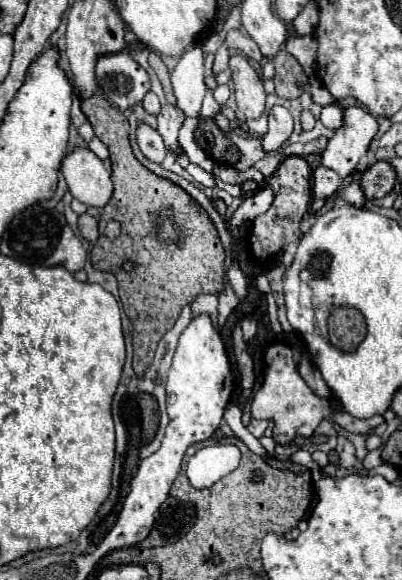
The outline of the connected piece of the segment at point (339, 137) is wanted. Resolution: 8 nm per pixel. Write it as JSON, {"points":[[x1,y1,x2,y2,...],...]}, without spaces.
{"points":[[358,105,344,107,342,127,328,139,322,153,322,165,344,175,344,179,354,171,360,159,360,147,368,147,378,131,376,117]]}

